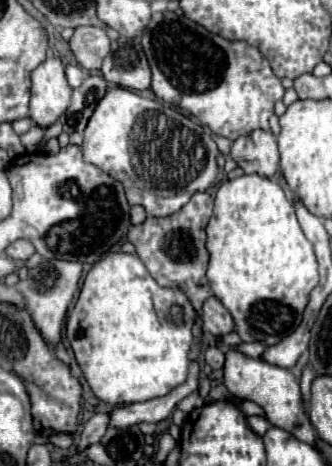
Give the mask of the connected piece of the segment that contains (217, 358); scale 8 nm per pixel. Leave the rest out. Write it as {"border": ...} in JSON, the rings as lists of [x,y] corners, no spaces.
{"border":[[[207,347],[207,351],[205,351],[205,363],[211,369],[223,369],[223,363],[225,363],[223,349],[219,349],[219,347]]]}

